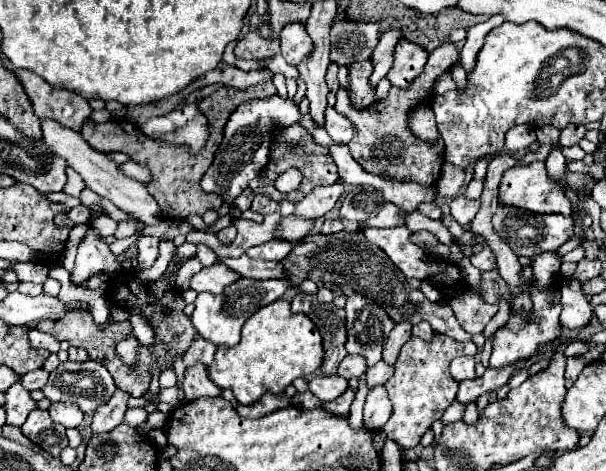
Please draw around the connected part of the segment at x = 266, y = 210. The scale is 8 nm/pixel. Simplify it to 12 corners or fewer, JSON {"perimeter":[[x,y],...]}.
{"perimeter":[[255,195],[251,209],[269,215],[279,203],[269,195]]}

